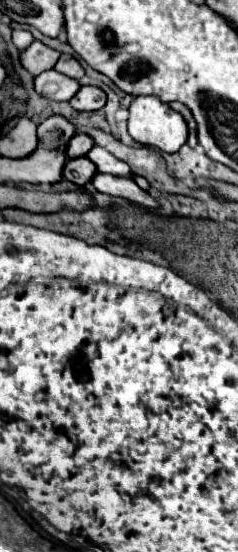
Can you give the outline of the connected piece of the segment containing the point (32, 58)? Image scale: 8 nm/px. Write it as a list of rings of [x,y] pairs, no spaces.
[[[33,41],[27,49],[21,51],[21,65],[31,73],[31,75],[39,75],[47,69],[53,69],[57,59],[59,59],[59,51],[43,45],[41,41]]]

